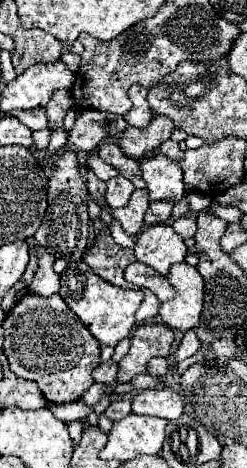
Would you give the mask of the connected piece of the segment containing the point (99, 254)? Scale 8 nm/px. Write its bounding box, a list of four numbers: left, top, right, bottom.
[83,231,137,289]

